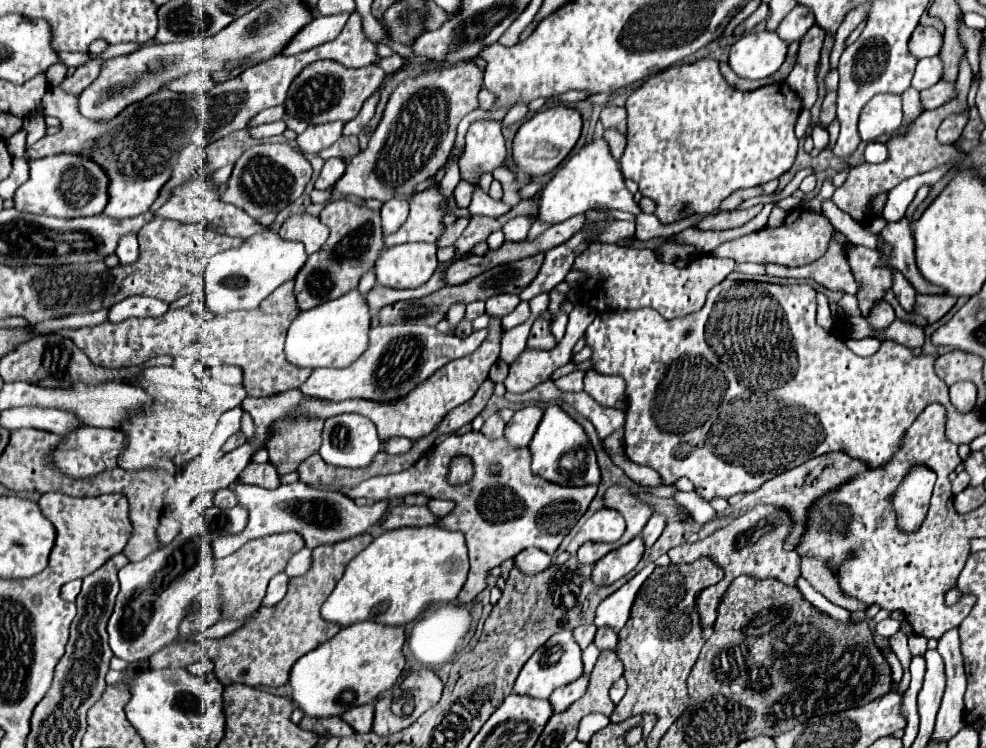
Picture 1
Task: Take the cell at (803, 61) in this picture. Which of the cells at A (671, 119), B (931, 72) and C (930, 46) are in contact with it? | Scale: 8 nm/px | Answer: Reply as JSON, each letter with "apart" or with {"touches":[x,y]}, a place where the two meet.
{"A":{"touches":[795,92]},"B":"apart","C":"apart"}

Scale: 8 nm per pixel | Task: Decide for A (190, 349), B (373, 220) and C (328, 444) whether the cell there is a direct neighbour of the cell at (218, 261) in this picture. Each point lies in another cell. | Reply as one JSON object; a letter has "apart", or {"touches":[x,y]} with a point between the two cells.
{"A":{"touches":[248,309]},"B":{"touches":[301,268]},"C":"apart"}

